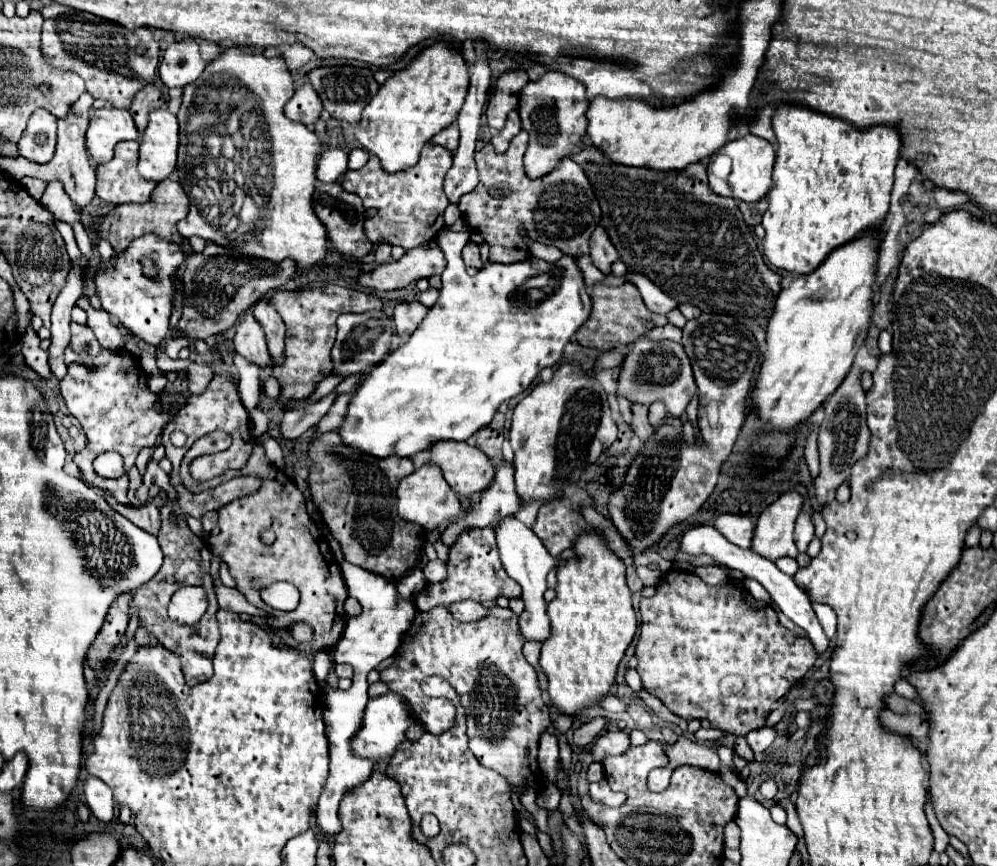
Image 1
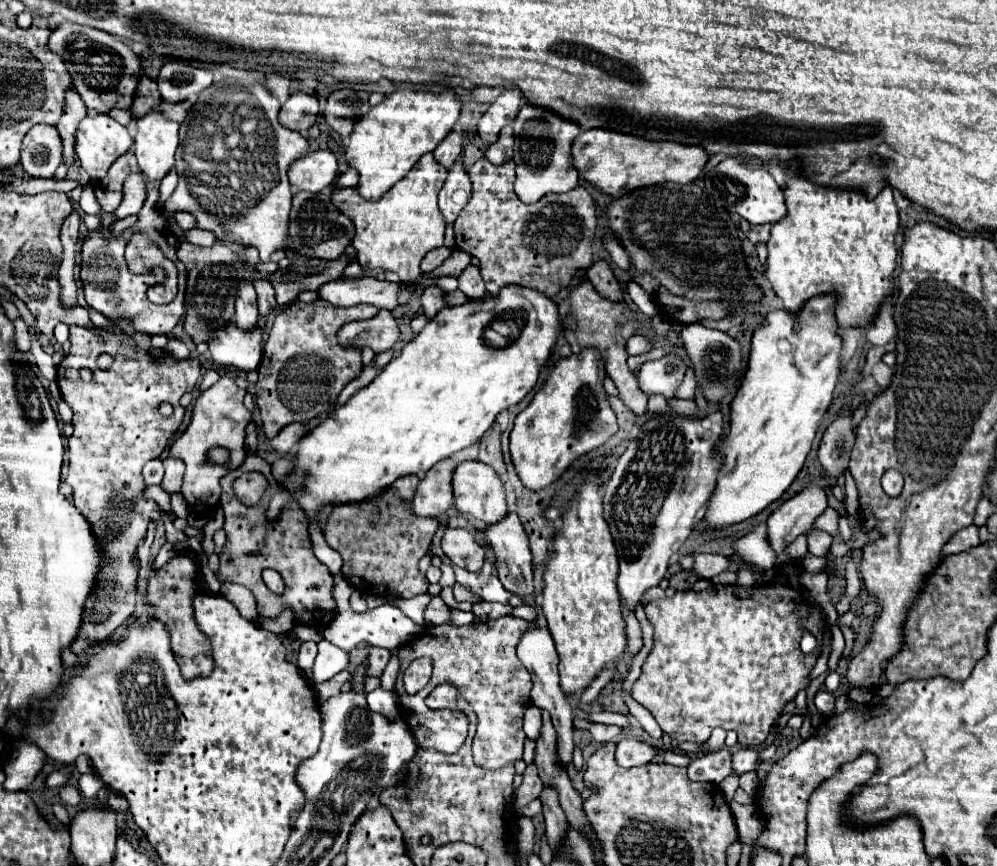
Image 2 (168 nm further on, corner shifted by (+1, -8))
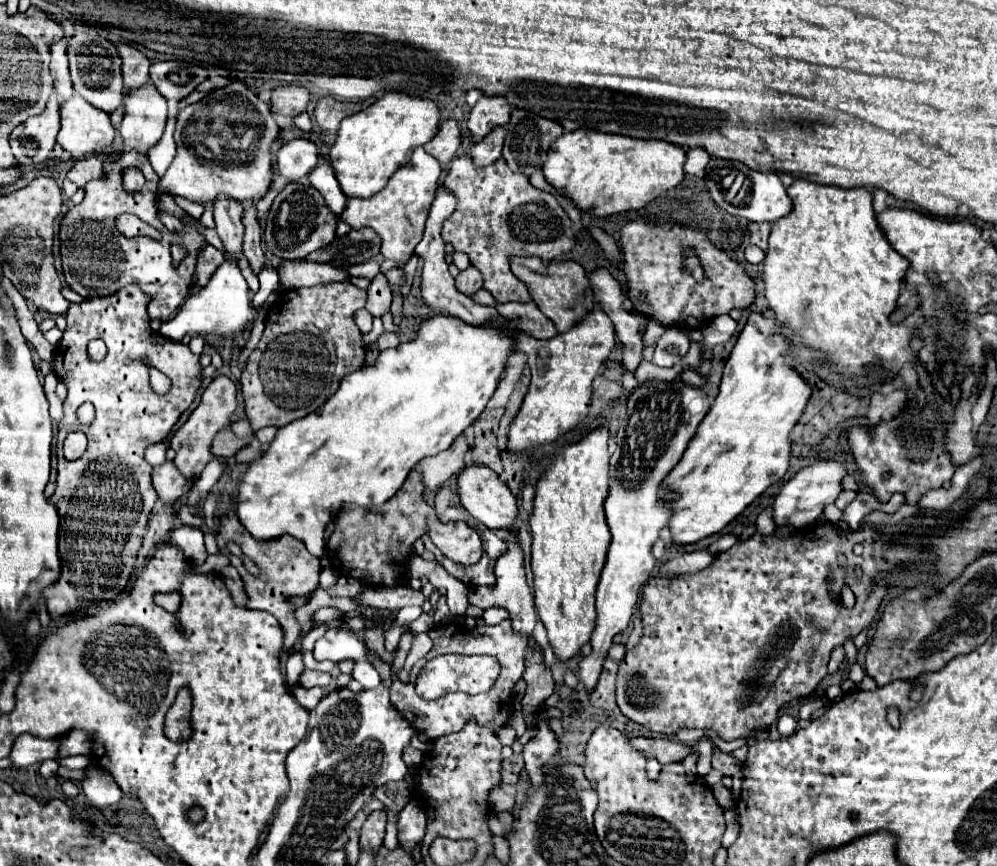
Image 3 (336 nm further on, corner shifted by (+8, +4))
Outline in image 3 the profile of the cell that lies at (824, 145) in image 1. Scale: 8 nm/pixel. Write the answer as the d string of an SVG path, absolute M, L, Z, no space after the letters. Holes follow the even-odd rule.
M793 181L787 191L793 199L793 211L773 223L769 253L763 263L765 295L775 319L781 325L787 325L793 337L797 337L805 347L825 353L819 361L831 363L833 371L837 371L843 379L851 379L855 387L895 377L907 361L917 361L917 355L909 347L917 337L917 331L903 323L889 321L891 313L897 309L901 283L909 263L881 233L871 207L871 193L867 189L841 189L811 181ZM869 367L881 367L885 369L885 375L875 373Z

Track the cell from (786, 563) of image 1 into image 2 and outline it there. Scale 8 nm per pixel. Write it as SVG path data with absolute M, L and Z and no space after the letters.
M760 525L754 531L750 531L748 535L736 539L730 549L732 549L732 555L740 555L740 559L760 569L774 567L774 551L770 549L766 541L766 525Z

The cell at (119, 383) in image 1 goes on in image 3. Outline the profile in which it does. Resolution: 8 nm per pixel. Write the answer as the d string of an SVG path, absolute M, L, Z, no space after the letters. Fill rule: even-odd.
M127 285L115 295L91 297L83 303L71 303L65 315L67 329L63 333L63 339L55 347L55 373L67 387L67 399L63 401L63 419L59 421L57 433L57 491L51 497L51 503L57 507L59 513L61 575L55 585L43 591L49 615L53 619L65 617L67 611L97 603L101 599L115 599L125 589L135 567L135 557L145 535L149 513L157 501L157 491L151 483L153 467L145 461L143 451L147 449L147 445L167 439L169 431L173 429L181 413L189 409L197 389L201 387L203 369L199 365L199 355L191 353L187 345L151 331L147 315L149 301L151 295L143 293L137 285ZM91 339L103 339L107 345L107 355L99 363L93 363L87 355L87 343ZM143 357L149 359L149 367L159 369L171 379L171 389L165 395L157 395L151 389L147 365L143 365L141 361ZM85 401L91 401L95 407L95 419L91 425L81 425L75 415L75 409ZM71 431L83 431L89 439L87 451L77 461L67 461L61 453L63 439Z

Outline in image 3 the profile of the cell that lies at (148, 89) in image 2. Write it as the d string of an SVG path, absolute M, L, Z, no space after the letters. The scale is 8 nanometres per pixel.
M127 44L117 45L117 53L123 59L123 81L125 89L137 89L149 83L149 65L151 61L139 51Z

